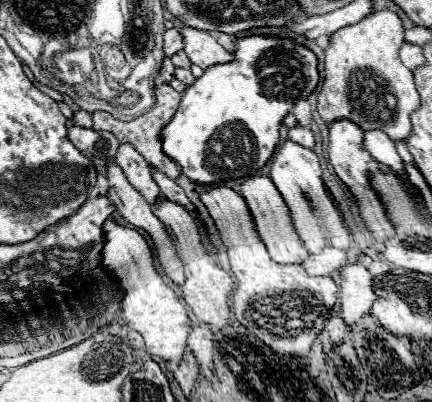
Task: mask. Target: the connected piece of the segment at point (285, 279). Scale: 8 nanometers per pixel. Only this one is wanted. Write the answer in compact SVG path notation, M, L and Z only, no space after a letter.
M216 184L208 192L202 192L200 200L208 208L220 238L228 248L228 260L238 280L232 294L236 320L274 352L306 356L336 304L336 282L330 276L310 276L300 264L276 264L270 260L270 254L256 232L248 204L236 190Z

